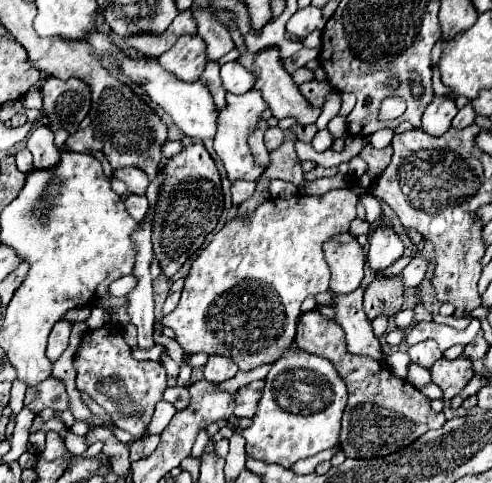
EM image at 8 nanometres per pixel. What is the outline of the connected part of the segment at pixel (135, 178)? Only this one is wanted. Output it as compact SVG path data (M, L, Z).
M124 167L124 169L114 171L114 175L128 185L128 191L132 191L132 193L146 193L148 177L146 177L146 173L142 169L138 169L138 167Z

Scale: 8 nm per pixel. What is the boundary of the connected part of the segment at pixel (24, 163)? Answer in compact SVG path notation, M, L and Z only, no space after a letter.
M26 147L16 153L16 165L22 173L28 173L32 169L32 153Z

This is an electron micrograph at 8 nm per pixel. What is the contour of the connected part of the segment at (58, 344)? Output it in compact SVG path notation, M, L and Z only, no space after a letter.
M60 319L54 325L54 329L52 329L50 337L48 337L48 349L46 349L46 355L48 355L50 361L56 361L62 355L62 351L68 347L70 327L72 327L72 323L66 321L66 319Z

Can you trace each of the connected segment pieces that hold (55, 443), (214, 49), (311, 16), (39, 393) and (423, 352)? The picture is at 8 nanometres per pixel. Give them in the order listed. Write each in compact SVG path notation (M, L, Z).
M49 431L46 434L46 445L40 456L46 461L53 461L58 457L69 454L66 449L64 440L58 433Z
M192 5L192 11L194 11L194 17L198 19L198 33L208 43L208 59L216 61L226 53L230 53L234 49L234 41L226 31L226 27L222 27L212 17L208 17L206 11L200 13L196 5Z
M308 5L308 7L304 7L304 9L298 9L298 11L290 17L290 21L288 21L288 25L286 25L286 31L288 31L290 35L306 37L306 35L310 35L314 29L324 29L324 23L326 23L326 21L322 19L320 9Z
M48 377L48 379L40 381L40 385L34 385L26 391L24 403L34 413L40 413L46 407L52 407L56 411L68 409L68 395L64 389L64 381L60 381L56 377Z
M424 341L424 343L418 343L418 345L410 347L408 355L416 365L420 365L424 369L430 369L442 357L440 349L438 349L438 345L434 341Z

